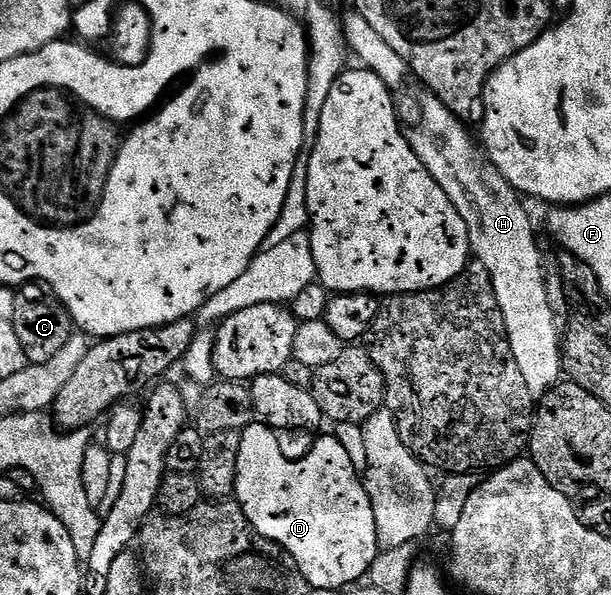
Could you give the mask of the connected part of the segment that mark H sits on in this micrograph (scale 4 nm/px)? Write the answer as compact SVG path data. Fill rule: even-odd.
M428 93L425 96L420 103L421 123L407 128L408 143L422 165L426 165L430 177L434 177L438 185L442 185L442 193L450 197L462 221L466 221L475 262L486 265L486 273L490 273L494 297L498 297L498 309L502 309L502 317L506 321L510 349L514 349L514 361L518 361L518 369L522 369L522 378L532 396L542 397L562 379L562 333L554 325L554 313L550 313L550 305L546 301L544 256L542 247L536 244L532 219L528 216L527 209L520 204L522 199L518 192L505 179L501 179L495 167L486 161L481 144L468 132L471 130L465 123L457 115L450 113L448 106L436 95Z

